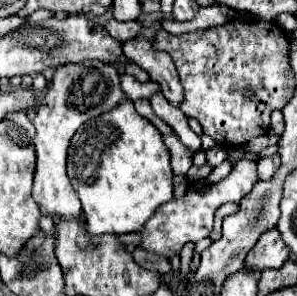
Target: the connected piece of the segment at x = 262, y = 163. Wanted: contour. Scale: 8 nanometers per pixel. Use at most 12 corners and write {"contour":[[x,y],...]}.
{"contour":[[280,155],[258,161],[258,177],[270,179],[280,167]]}

